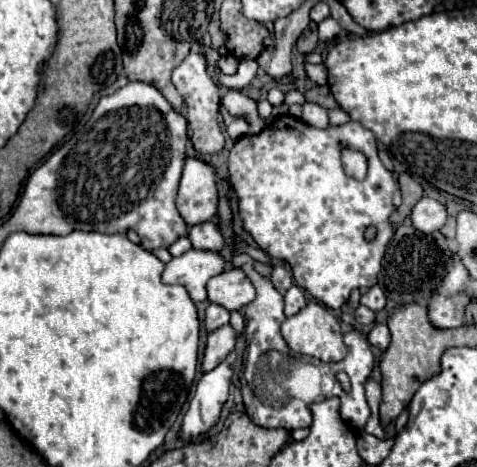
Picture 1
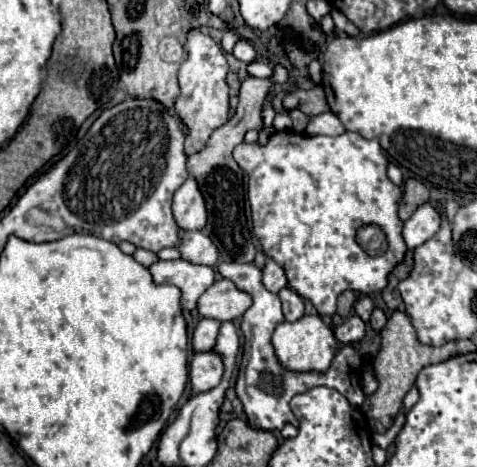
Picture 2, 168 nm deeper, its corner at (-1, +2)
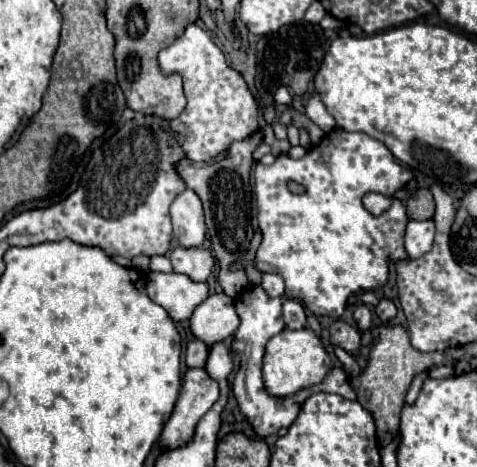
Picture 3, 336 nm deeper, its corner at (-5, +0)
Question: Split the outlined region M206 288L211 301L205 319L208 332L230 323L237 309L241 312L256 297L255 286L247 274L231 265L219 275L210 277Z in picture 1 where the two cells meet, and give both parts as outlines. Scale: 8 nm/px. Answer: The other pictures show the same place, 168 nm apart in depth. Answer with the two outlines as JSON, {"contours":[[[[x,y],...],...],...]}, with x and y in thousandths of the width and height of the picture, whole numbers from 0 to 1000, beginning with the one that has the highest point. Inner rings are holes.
{"contours":[[[[480,567],[472,580],[438,595],[434,630],[440,649],[468,653],[488,672],[497,672],[537,636],[535,612],[518,587],[499,572]]],[[[442,649],[438,657],[434,657],[430,683],[436,711],[476,696],[476,692],[486,687],[488,681],[484,679],[491,679],[484,664],[476,664],[468,653],[457,653],[457,649]]]]}

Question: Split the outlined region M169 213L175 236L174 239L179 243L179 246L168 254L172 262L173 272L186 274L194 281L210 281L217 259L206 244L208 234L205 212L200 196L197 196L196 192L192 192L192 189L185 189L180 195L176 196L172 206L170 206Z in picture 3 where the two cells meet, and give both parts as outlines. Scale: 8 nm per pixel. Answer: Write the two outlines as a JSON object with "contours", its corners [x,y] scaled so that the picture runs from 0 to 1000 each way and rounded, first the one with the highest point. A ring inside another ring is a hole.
{"contours":[[[[388,405],[356,441],[365,505],[375,527],[411,531],[436,516],[430,454],[419,420],[403,405]]],[[[434,522],[411,531],[371,527],[352,548],[363,582],[390,587],[398,597],[421,604],[440,602],[455,557]]]]}

